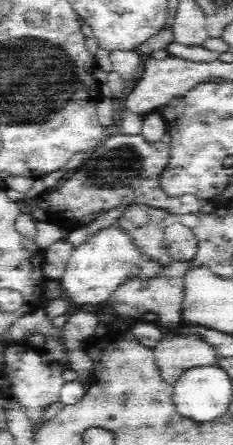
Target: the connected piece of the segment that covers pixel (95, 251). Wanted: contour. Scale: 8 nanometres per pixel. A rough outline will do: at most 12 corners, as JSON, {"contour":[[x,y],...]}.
{"contour":[[121,221],[79,245],[61,279],[77,307],[105,305],[163,265]]}

